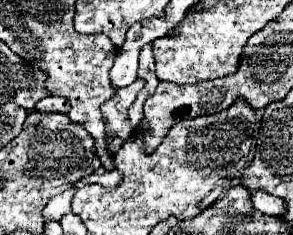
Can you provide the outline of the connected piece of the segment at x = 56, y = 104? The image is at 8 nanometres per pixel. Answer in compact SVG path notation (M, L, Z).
M47 96L35 106L35 110L39 112L61 112L61 114L67 114L69 108L71 104L67 102L67 98L61 98L61 96Z

